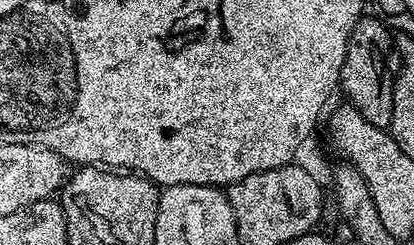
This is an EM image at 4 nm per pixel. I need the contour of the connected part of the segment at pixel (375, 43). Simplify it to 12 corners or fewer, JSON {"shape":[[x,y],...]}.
{"shape":[[363,17],[347,41],[340,90],[365,120],[393,116],[395,39]]}

